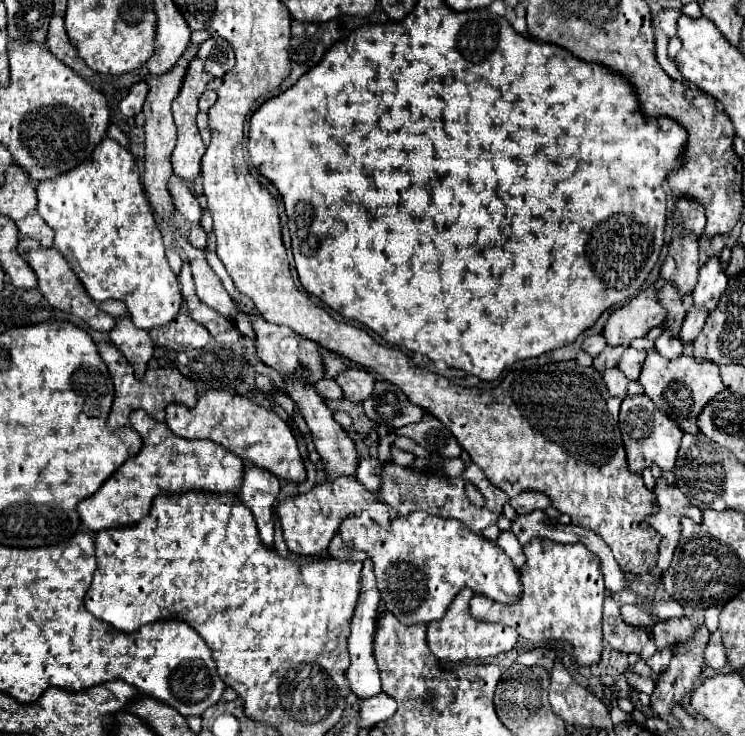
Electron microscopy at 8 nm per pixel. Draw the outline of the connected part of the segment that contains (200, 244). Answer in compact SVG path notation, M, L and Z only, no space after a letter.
M196 225L192 231L190 231L190 237L188 237L190 245L196 247L196 249L206 249L208 245L208 235L204 233L204 229L200 225Z

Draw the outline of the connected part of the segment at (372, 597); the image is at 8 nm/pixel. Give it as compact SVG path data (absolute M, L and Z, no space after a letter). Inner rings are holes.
M366 559L364 561L364 569L362 569L362 587L360 587L360 595L358 595L358 603L354 609L354 617L352 617L352 633L348 637L348 651L350 651L350 667L346 671L348 683L350 683L350 691L358 697L372 697L378 695L382 691L380 687L380 673L378 673L378 665L374 659L374 651L372 651L372 641L374 641L374 627L376 627L376 615L378 615L378 607L380 607L380 591L376 587L376 577L374 577L374 569L372 569L372 561Z

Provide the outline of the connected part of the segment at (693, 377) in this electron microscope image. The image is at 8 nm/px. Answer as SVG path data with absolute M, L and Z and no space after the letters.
M656 349L648 351L648 357L644 361L640 379L644 387L644 393L660 407L662 411L668 411L672 419L680 425L696 425L696 415L700 413L700 407L712 399L712 395L718 395L724 385L720 377L720 369L710 359L698 359L692 355L682 353L678 359L666 359Z

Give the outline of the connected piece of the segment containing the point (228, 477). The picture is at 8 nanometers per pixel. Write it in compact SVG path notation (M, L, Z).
M142 409L130 413L128 425L136 429L144 441L140 453L125 461L117 471L88 499L78 503L80 521L94 533L132 525L144 519L150 511L152 499L164 493L182 493L182 491L214 491L214 493L236 493L242 483L244 463L232 451L212 443L210 439L180 439L172 435L166 423L152 419Z

